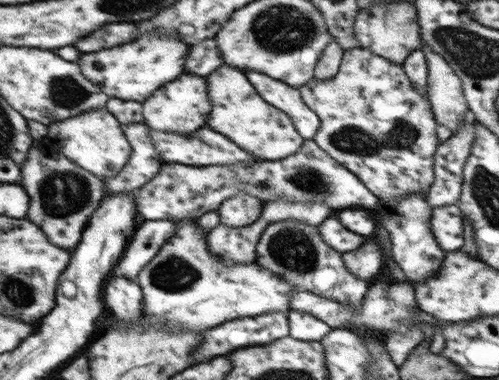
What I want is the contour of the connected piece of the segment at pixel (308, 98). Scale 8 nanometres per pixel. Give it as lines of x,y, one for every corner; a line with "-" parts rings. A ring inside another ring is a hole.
361,47
355,49
348,49
344,51
343,61
339,72
335,77
329,79
317,79
311,78
305,85
302,85
299,89
301,97
305,102
305,105
312,109
317,117
320,119
320,128
317,130
315,137
312,139
323,151
329,154
339,164
344,165
351,173
354,173
367,189
370,189
378,199
382,201
392,201
394,197
405,197
410,193
420,193
420,191
426,191
431,188
434,182
434,153
437,146
440,144
437,140
437,121
435,121
431,104
428,97
424,93
421,95
416,89
413,89
409,78
405,74
402,65
397,65
385,59
379,57
376,53
373,53
370,49
363,49

